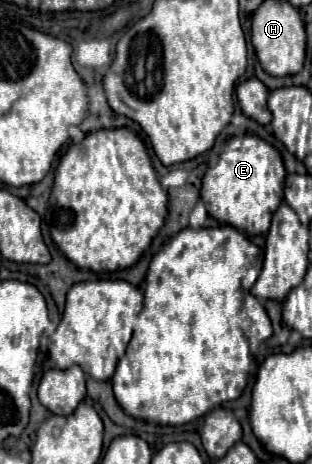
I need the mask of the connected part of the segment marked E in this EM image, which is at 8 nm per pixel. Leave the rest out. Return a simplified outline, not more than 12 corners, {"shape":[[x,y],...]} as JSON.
{"shape":[[255,134],[227,142],[203,176],[209,216],[265,234],[285,166]]}

